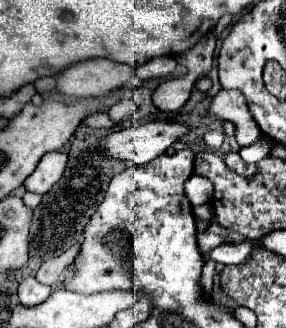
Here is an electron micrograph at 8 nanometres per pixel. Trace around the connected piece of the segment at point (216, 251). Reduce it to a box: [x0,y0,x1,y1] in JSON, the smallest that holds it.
[209,242,253,264]

